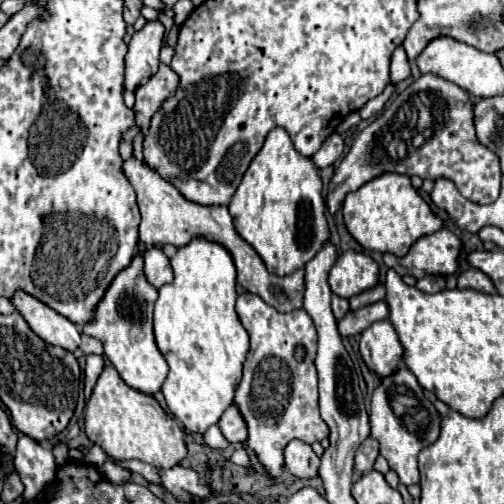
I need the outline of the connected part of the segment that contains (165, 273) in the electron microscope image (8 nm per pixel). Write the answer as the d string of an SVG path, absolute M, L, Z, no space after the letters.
M150 248L144 252L144 272L146 272L148 282L156 288L170 284L174 280L170 260L164 256L160 248Z

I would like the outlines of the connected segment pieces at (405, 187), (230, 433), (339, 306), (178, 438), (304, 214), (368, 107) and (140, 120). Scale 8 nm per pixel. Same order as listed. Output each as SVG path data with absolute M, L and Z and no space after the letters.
M382 174L356 192L350 192L342 204L342 212L348 232L362 248L382 254L390 252L398 258L406 256L408 248L412 248L412 244L422 236L444 228L444 220L430 210L404 174Z
M232 404L220 418L218 422L222 434L232 442L246 442L248 438L248 424L244 424L244 416L240 416L240 408L236 408L236 404Z
M334 294L332 296L332 312L334 312L334 318L340 322L346 316L346 312L348 312L348 300Z
M106 364L104 372L100 374L96 388L90 396L90 402L86 404L86 436L100 444L112 458L116 460L142 460L152 464L154 468L172 468L186 456L186 444L184 444L184 430L176 422L176 418L162 410L162 406L156 402L154 396L144 394L140 390L130 388L118 374L118 370L112 364Z
M280 126L266 136L264 146L250 162L228 208L238 234L260 254L268 270L276 276L304 268L330 240L318 168L312 158L294 148L288 132Z
M388 84L380 96L372 98L370 102L366 102L366 104L360 108L360 116L362 116L364 120L368 120L368 118L372 118L374 114L378 114L378 112L382 110L382 106L386 104L386 100L392 96L394 90L396 90L396 86L394 86L394 84Z
M160 64L160 70L140 88L136 88L136 104L134 104L134 114L136 114L136 126L146 134L150 118L154 112L176 92L176 84L180 84L180 78L168 64Z

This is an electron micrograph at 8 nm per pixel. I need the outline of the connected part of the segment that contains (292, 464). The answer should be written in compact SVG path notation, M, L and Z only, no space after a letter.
M290 440L284 448L284 460L286 468L298 476L298 478L310 478L318 472L320 458L312 450L310 444L304 444L302 440Z

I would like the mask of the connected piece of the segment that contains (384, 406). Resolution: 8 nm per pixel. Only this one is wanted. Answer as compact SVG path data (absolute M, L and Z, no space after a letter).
M400 364L398 372L384 378L374 390L370 406L370 436L380 442L380 454L388 460L404 486L418 484L418 452L438 440L440 436L440 414L434 404L424 396L422 386L406 364Z

